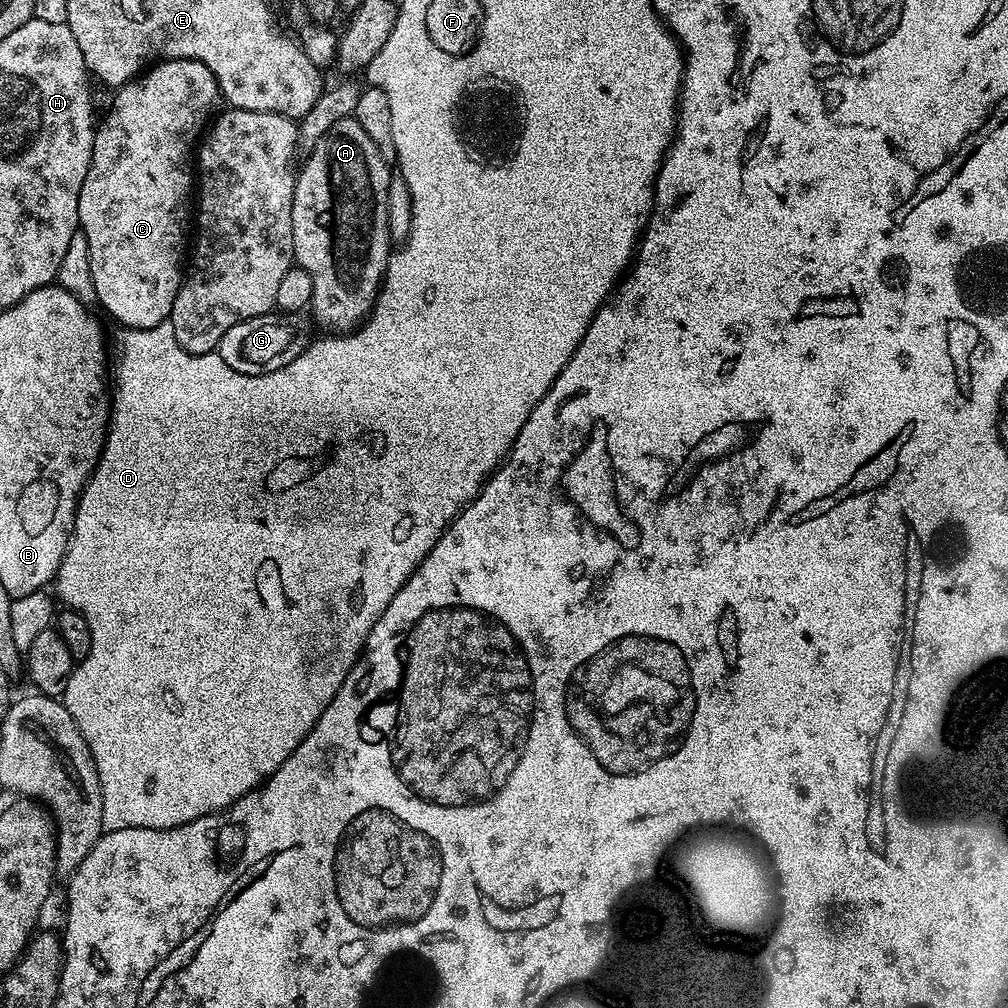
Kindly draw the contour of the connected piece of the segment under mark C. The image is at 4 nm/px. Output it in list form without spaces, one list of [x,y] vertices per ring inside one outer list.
[[[162,60],[153,63],[147,70],[141,72],[135,80],[129,80],[127,84],[115,89],[113,96],[116,97],[112,100],[112,109],[105,114],[101,124],[99,121],[96,128],[94,150],[90,158],[90,170],[86,174],[86,182],[82,182],[82,194],[78,198],[79,231],[83,232],[90,250],[90,274],[92,275],[92,285],[96,291],[95,303],[101,304],[124,328],[149,328],[150,326],[158,326],[171,317],[174,298],[182,283],[180,267],[183,264],[185,267],[186,264],[184,239],[190,236],[190,221],[194,216],[194,145],[201,139],[202,133],[213,115],[212,107],[215,106],[216,100],[218,104],[221,94],[214,74],[210,74],[210,70],[202,62],[197,60]]]

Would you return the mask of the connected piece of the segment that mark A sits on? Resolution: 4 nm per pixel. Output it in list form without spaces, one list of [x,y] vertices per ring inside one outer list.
[[[347,116],[322,138],[307,153],[308,161],[296,173],[294,198],[292,199],[292,237],[294,238],[294,260],[299,268],[310,274],[314,282],[314,294],[310,313],[328,334],[355,332],[368,319],[376,297],[382,287],[384,267],[390,255],[390,237],[387,224],[387,192],[394,177],[389,161],[378,154],[378,146],[370,142],[366,130]]]

